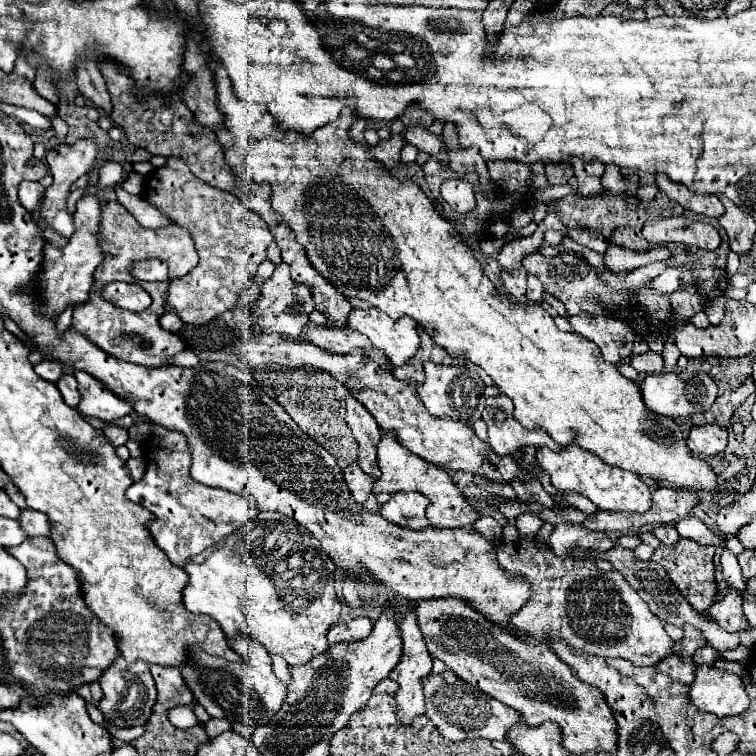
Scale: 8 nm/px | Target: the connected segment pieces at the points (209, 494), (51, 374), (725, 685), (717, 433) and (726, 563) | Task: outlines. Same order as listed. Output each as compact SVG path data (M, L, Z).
M150 423L152 434L143 448L145 457L155 462L149 462L145 476L129 486L127 498L145 506L155 516L155 520L151 520L147 526L155 544L169 556L175 566L183 566L189 556L217 544L235 528L257 516L257 506L251 498L195 482L189 474L191 452L187 448L185 436L181 432L159 428Z
M43 358L39 364L35 364L35 372L41 376L41 378L45 378L45 380L49 380L49 382L57 382L57 378L61 376L61 364L59 362L55 362L55 360L49 360L49 358Z
M697 666L695 680L689 686L691 702L719 718L739 716L749 708L749 696L743 680L727 670L715 666Z
M713 424L693 426L687 436L687 444L691 452L695 452L697 456L719 454L727 446L727 430L721 426L713 426Z
M727 550L721 554L721 568L723 568L725 580L727 580L733 588L737 586L737 590L739 590L739 594L741 594L743 588L745 588L745 580L743 580L743 576L741 576L741 568L739 568L737 558L735 558L731 552L727 552Z

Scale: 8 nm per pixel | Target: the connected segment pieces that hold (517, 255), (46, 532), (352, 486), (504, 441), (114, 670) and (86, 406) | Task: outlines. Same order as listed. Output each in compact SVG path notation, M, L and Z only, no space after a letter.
M535 230L535 234L527 236L527 238L517 238L511 240L509 244L505 244L497 256L497 262L501 268L511 270L511 268L521 268L521 262L525 256L539 252L543 244L543 230Z
M23 510L19 522L21 522L21 526L27 530L29 536L45 536L45 538L51 536L49 520L47 520L45 514L41 514L41 512L35 512L35 510Z
M351 462L351 464L343 470L343 478L345 478L345 482L347 482L347 486L349 486L349 490L351 490L353 498L355 498L355 502L363 504L363 502L369 498L371 490L373 490L373 484L375 484L373 478L369 478L369 476L359 468L359 462Z
M503 394L487 398L487 406L483 410L483 420L487 424L487 436L491 448L499 454L513 454L527 444L533 446L551 446L553 442L545 430L527 430L523 428L509 412L507 412L507 398Z
M119 652L119 656L113 660L113 664L103 670L99 682L101 682L101 690L103 690L99 710L108 721L113 722L113 726L131 728L137 724L145 724L149 720L157 690L155 690L155 682L153 682L147 662L125 662L123 654Z
M77 370L75 378L79 382L79 392L81 392L81 402L77 408L85 418L115 422L131 414L131 406L123 398L117 398L113 392L109 394L109 390L87 372Z

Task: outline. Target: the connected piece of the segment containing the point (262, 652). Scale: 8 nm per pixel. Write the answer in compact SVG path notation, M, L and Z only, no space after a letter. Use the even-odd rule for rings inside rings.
M237 634L231 640L231 648L243 656L243 662L229 662L219 656L207 654L201 646L189 646L189 658L181 664L181 674L185 678L185 684L193 692L195 700L203 704L209 716L215 718L227 718L229 722L241 722L247 726L259 726L267 724L271 716L281 708L287 696L287 686L275 676L271 668L271 658L267 650L259 644L253 642L247 634ZM205 672L217 672L217 680L207 684Z

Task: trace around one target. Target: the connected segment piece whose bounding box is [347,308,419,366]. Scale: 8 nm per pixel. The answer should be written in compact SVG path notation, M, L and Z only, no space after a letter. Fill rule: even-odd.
M353 308L347 326L351 330L363 332L375 348L387 354L393 366L401 366L403 362L407 362L419 348L417 322L409 316L401 316L399 320L393 320L377 308L371 310Z

